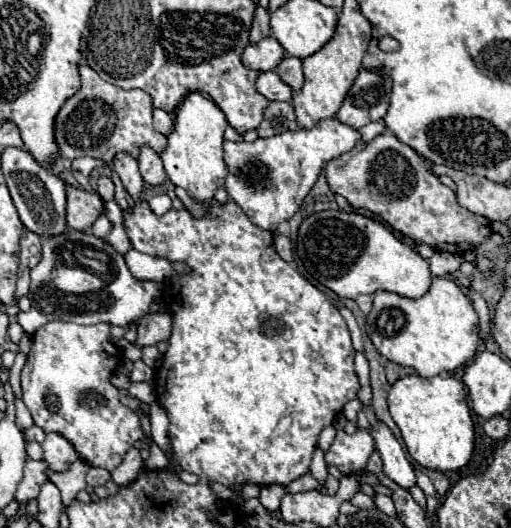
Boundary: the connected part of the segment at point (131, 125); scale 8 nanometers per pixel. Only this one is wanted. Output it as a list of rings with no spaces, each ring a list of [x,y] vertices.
[[[80,64],[80,78],[82,88],[64,102],[54,120],[54,138],[62,158],[74,160],[78,156],[90,156],[112,164],[114,156],[120,152],[138,158],[140,146],[150,146],[156,154],[164,152],[168,142],[152,128],[154,106],[146,92],[112,86],[110,82],[104,82],[88,64]]]

